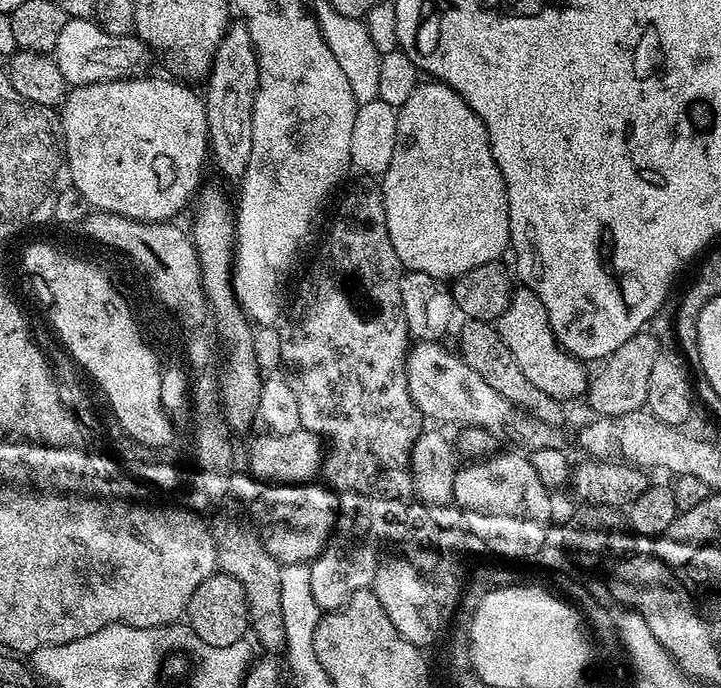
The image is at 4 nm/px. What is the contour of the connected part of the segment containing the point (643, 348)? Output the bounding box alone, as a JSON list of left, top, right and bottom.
[586,330,662,417]

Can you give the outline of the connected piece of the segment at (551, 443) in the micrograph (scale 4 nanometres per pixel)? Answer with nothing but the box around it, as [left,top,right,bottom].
[407,341,568,452]

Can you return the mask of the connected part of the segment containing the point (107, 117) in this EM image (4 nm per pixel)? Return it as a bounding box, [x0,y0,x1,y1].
[58,75,210,222]

